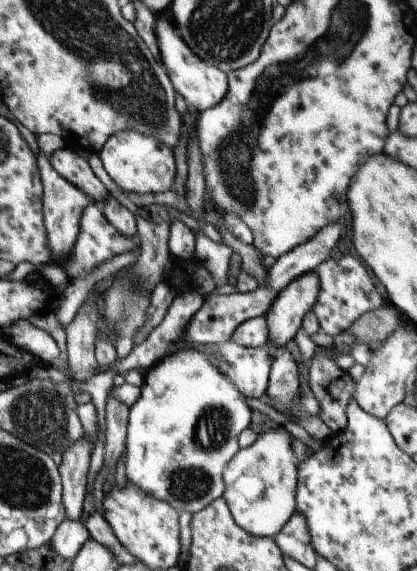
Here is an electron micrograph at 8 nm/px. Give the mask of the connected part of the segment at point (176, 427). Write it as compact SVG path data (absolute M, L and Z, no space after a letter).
M198 349L176 351L144 374L140 399L129 408L124 457L127 481L160 501L168 501L179 513L198 513L224 493L224 469L238 453L238 435L251 423L252 409L236 383Z

